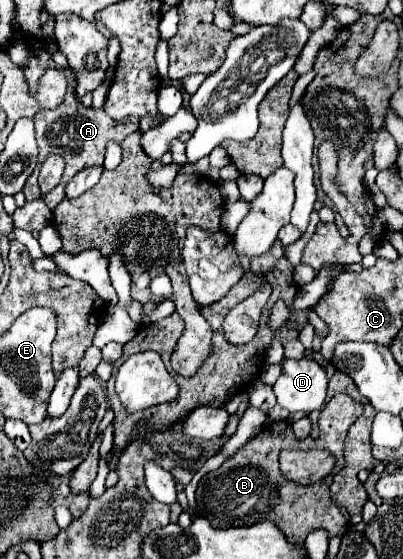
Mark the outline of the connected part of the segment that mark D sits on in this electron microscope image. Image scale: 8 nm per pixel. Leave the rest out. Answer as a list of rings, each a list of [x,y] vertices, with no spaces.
[[[284,360],[282,376],[274,384],[278,404],[288,412],[306,412],[322,408],[326,400],[328,376],[312,360]]]

